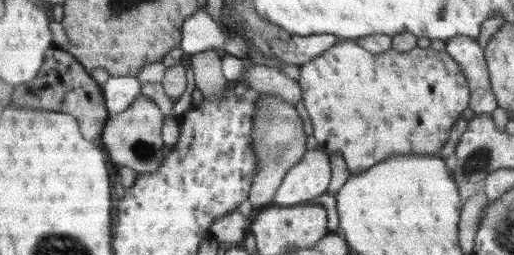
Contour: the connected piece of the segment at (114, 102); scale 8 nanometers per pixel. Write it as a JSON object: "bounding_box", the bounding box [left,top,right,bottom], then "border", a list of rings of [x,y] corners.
{"bounding_box":[102,76,143,114],"border":[[[110,76],[102,86],[107,108],[111,114],[126,111],[142,93],[143,83],[134,76]]]}

